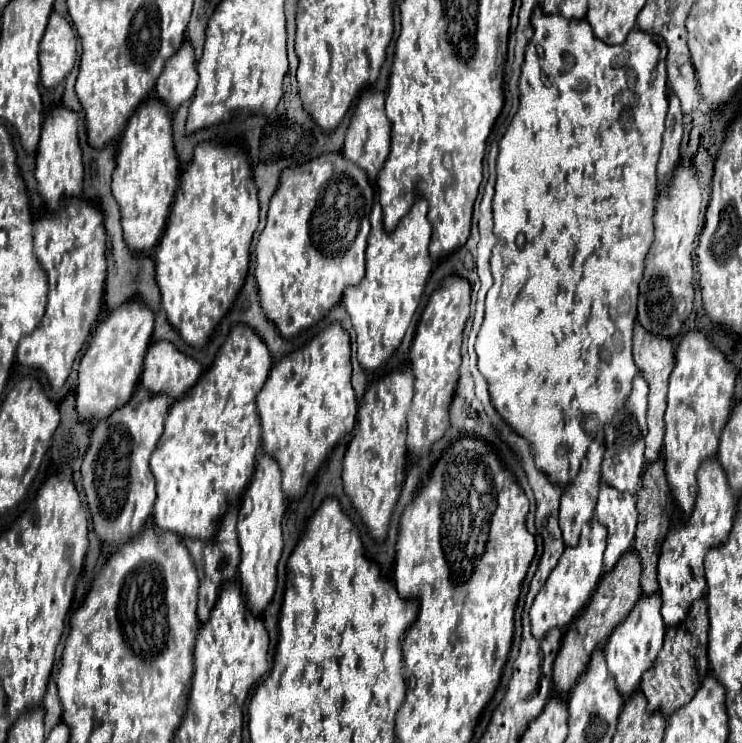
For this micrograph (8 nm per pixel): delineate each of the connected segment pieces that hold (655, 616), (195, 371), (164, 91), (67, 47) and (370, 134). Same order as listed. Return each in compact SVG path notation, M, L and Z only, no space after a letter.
M655 594L655 598L641 598L633 606L631 614L613 630L613 634L609 636L609 642L605 646L605 660L607 660L609 674L615 680L617 690L623 696L631 696L639 688L643 672L655 664L657 654L663 646L663 636L665 636L665 622L661 616L659 594Z
M153 342L145 356L141 384L151 394L165 392L169 398L183 398L199 380L201 364L181 354L171 342Z
M189 40L183 42L183 46L169 58L165 64L165 70L161 72L155 92L161 102L165 102L169 114L175 114L175 110L187 102L197 88L199 74L195 68L195 56Z
M57 12L49 16L47 30L41 40L39 62L41 62L41 82L51 88L67 78L77 60L77 38L71 24Z
M365 92L357 104L353 122L349 126L347 132L347 140L345 140L345 150L343 156L347 160L351 160L353 164L357 164L369 178L369 182L373 184L377 180L377 174L383 166L383 162L389 156L391 150L391 122L385 116L383 110L383 102L385 102L385 94L375 94L375 92Z

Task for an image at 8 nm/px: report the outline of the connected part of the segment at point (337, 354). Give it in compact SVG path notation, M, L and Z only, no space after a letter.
M331 324L321 334L317 334L305 348L295 354L287 354L273 364L263 390L257 394L257 410L261 418L261 446L277 460L283 474L283 494L289 500L299 500L305 496L311 478L317 474L333 446L353 430L357 400L351 388L351 342L349 334L341 324Z

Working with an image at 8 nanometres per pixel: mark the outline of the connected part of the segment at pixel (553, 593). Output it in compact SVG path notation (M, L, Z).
M593 520L593 526L589 530L581 532L581 542L573 548L565 548L563 556L559 558L559 564L555 566L553 574L547 578L545 586L535 596L535 602L531 606L531 630L535 638L545 638L549 630L559 628L565 630L585 608L587 600L591 598L593 590L597 588L601 576L603 576L603 552L605 552L605 526L601 526L597 520Z

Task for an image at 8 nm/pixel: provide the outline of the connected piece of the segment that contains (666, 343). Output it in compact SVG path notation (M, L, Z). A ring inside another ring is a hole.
M637 324L635 336L633 336L633 358L637 362L641 376L649 384L649 410L647 410L649 432L645 436L645 464L649 466L651 462L655 462L661 456L661 450L663 450L663 432L665 432L663 414L667 408L667 384L669 384L669 374L675 368L675 356L673 356L671 340L669 338L657 338L657 336L649 334L643 326Z

